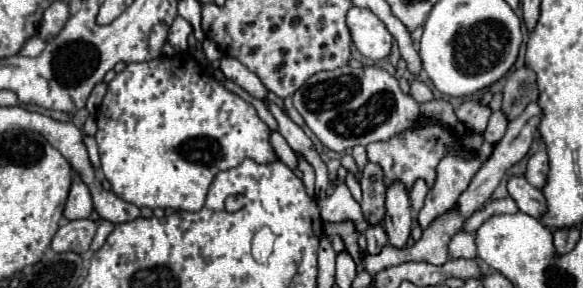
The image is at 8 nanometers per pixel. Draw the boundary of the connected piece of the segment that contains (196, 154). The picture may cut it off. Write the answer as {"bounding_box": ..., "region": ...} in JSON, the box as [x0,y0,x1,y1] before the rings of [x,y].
{"bounding_box":[95,53,275,211],"region":[[[187,53],[159,57],[145,63],[129,63],[125,71],[107,85],[107,93],[97,111],[95,133],[101,157],[101,171],[117,197],[135,207],[199,211],[209,185],[219,171],[237,167],[243,159],[269,163],[275,151],[269,145],[269,127],[257,117],[251,103],[243,101],[221,81],[205,73]]]}

